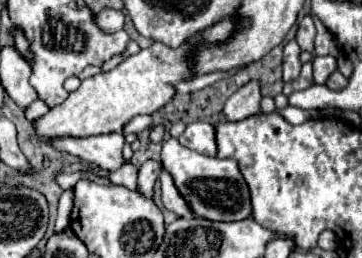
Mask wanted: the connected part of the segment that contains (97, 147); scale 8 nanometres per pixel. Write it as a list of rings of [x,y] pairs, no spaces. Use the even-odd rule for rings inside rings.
[[[106,133],[106,135],[94,135],[94,137],[82,137],[82,139],[54,139],[50,141],[52,147],[72,153],[88,163],[94,163],[102,171],[116,171],[124,165],[122,147],[124,137],[120,133]]]

